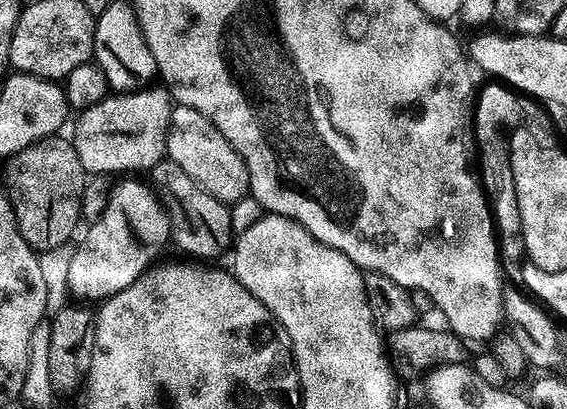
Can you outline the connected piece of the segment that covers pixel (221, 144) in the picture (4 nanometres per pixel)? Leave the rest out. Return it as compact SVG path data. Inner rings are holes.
M172 106L166 158L181 165L181 169L185 169L185 173L189 173L189 177L193 177L193 181L205 189L205 193L217 197L225 204L241 201L241 197L245 197L251 190L249 169L245 169L245 161L237 149L233 149L233 145L221 137L219 130L208 119L201 117L201 113L197 113L197 109Z

